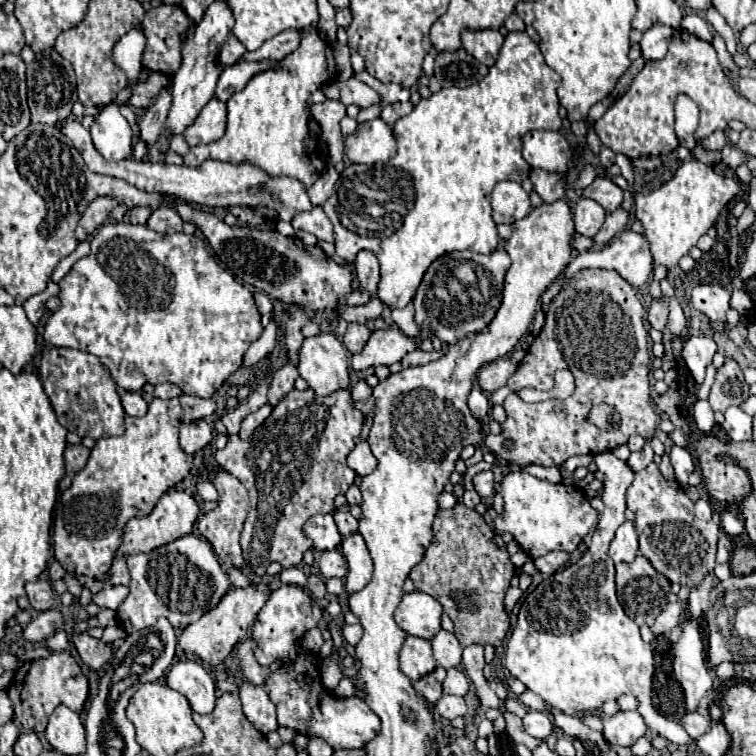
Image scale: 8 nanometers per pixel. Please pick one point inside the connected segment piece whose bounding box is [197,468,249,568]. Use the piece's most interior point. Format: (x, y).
(222, 526)

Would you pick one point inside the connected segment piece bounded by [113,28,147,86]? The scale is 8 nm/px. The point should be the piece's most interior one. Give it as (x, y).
(127, 54)

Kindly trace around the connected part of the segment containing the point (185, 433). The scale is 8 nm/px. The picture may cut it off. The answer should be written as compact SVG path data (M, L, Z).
M205 420L191 422L189 426L181 426L181 432L179 432L181 448L187 454L195 454L203 446L207 446L211 442L211 438L213 438L213 426L207 424Z

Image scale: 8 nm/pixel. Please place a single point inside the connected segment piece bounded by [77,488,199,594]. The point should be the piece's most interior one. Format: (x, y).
(176, 512)

